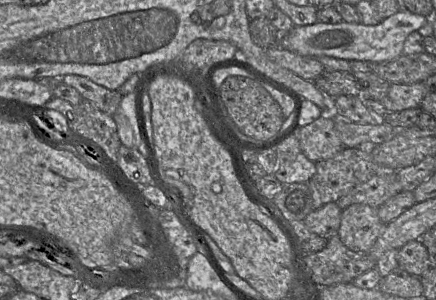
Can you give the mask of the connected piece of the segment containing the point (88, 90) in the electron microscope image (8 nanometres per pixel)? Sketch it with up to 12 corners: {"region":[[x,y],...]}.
{"region":[[65,75],[62,83],[110,116],[123,97],[80,75]]}

